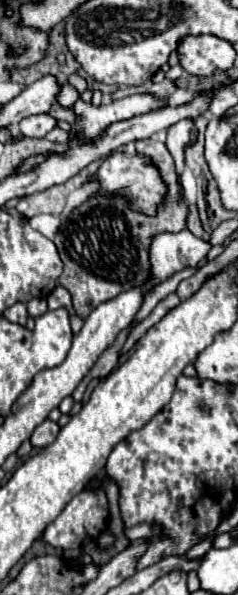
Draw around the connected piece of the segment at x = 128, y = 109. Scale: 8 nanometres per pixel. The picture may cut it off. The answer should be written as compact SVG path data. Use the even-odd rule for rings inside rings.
M130 95L112 103L102 103L100 107L94 107L78 99L74 103L78 125L72 129L72 133L82 133L84 139L90 141L90 139L96 139L110 123L148 113L160 105L166 105L166 101L160 101L152 95Z

